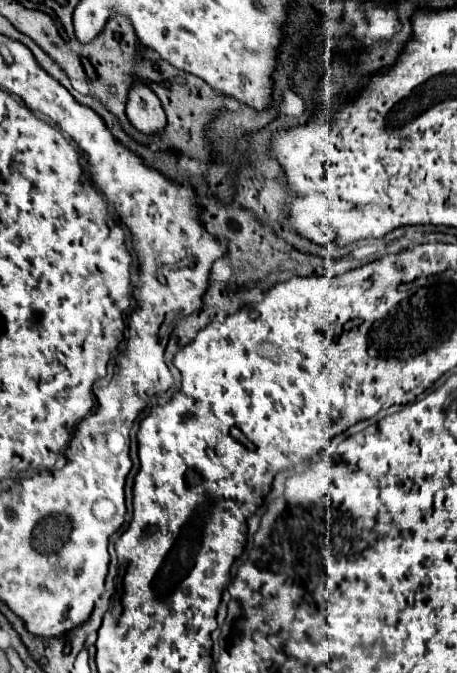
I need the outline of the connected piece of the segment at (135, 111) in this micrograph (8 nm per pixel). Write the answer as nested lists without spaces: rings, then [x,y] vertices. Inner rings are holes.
[[[133,84],[127,100],[127,118],[143,134],[157,134],[165,128],[165,112],[161,100],[145,84]]]

